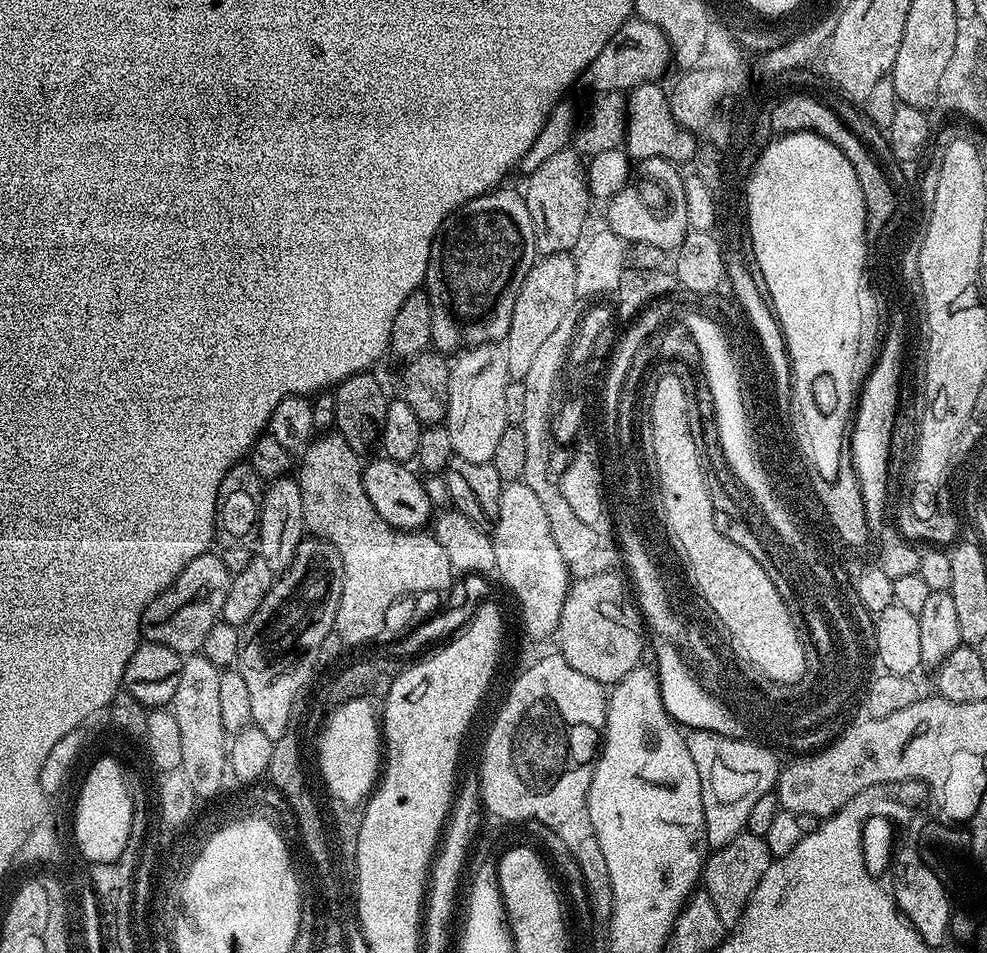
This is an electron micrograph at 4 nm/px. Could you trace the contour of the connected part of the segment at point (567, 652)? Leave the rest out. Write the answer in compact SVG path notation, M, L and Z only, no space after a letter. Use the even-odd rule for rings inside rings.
M596 572L593 576L584 576L580 581L573 583L568 589L568 597L562 606L560 615L560 626L558 637L560 636L559 655L574 666L574 670L579 670L581 674L586 674L586 678L594 678L598 683L605 686L615 686L619 680L626 678L630 670L641 667L644 656L644 640L628 624L623 624L618 617L614 616L611 606L620 596L620 580L612 572Z

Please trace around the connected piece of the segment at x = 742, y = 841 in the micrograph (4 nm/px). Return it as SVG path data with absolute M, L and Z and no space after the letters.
M747 830L739 832L730 842L726 842L726 846L715 849L705 859L702 888L710 894L710 902L714 902L714 907L718 909L718 918L722 918L725 929L735 928L740 921L754 886L758 886L762 874L766 874L773 859L772 851L766 846L764 838L750 834Z

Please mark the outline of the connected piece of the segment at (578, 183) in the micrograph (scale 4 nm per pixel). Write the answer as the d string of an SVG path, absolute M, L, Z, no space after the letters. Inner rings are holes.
M571 147L546 158L538 170L527 173L528 185L522 188L526 210L530 210L530 222L534 222L534 242L541 257L571 253L572 247L584 232L588 220L590 193L586 164L582 156Z

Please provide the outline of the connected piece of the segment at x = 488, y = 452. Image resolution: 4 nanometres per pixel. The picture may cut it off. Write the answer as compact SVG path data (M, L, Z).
M496 342L469 346L451 361L450 367L446 426L450 430L453 453L466 458L466 462L491 464L502 430L510 426L506 418L509 375L505 349Z

